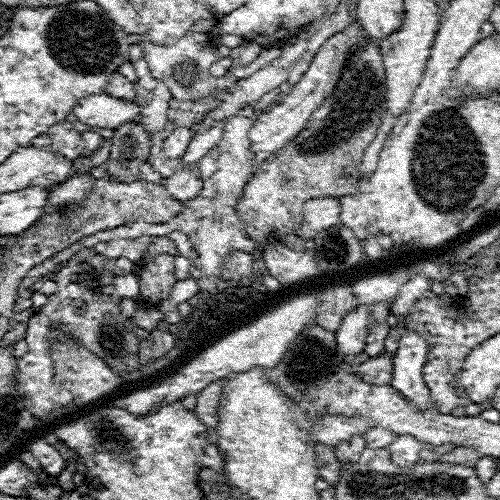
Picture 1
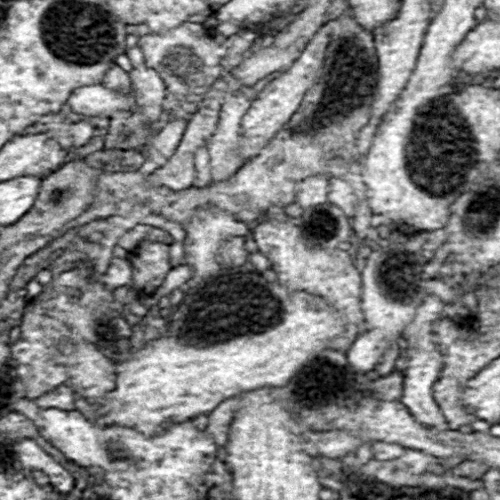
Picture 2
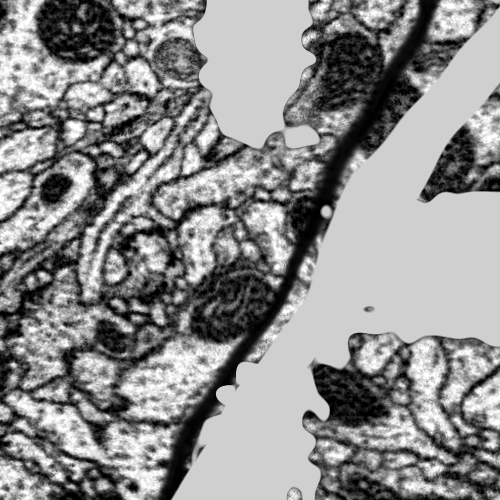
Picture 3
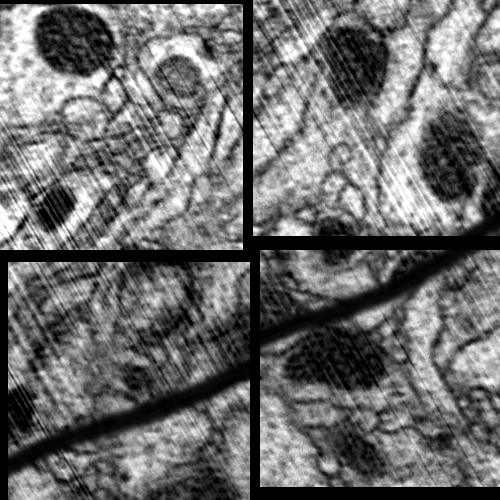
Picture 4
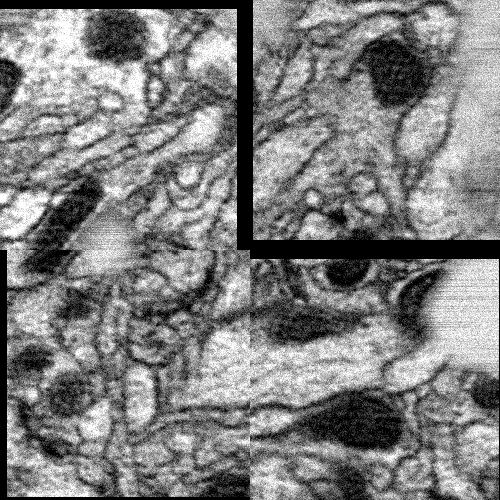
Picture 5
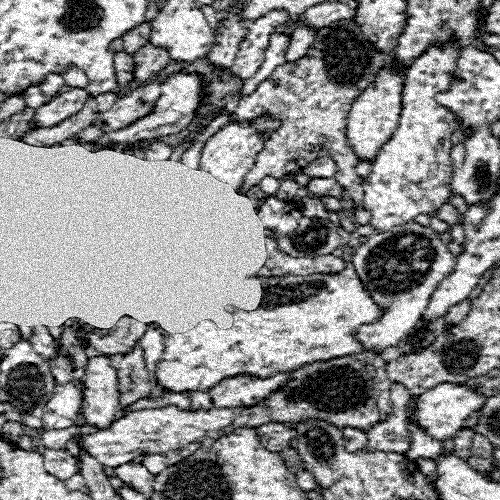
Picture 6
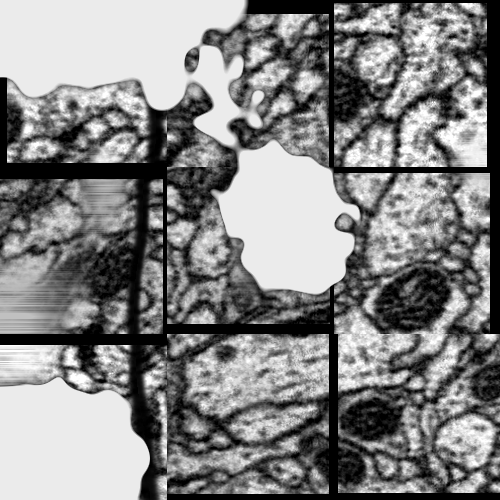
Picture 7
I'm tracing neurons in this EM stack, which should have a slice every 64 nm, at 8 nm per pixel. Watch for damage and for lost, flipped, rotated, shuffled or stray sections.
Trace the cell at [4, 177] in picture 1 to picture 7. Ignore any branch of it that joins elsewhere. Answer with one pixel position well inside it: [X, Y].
[119, 147]

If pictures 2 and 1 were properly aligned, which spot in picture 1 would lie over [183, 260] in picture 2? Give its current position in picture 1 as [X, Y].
[189, 273]

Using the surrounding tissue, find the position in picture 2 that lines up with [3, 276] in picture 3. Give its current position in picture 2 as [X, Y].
[7, 281]

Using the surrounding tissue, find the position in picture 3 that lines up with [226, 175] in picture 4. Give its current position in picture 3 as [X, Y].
[215, 146]

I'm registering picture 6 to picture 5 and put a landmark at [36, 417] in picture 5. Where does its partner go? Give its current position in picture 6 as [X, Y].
[0, 412]

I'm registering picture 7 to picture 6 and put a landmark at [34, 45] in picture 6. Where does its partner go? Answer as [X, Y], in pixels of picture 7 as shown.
[76, 95]

